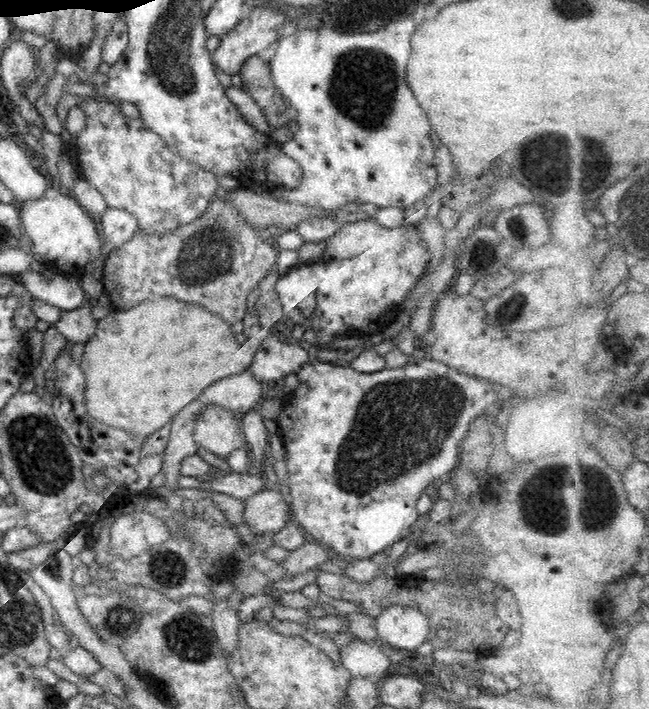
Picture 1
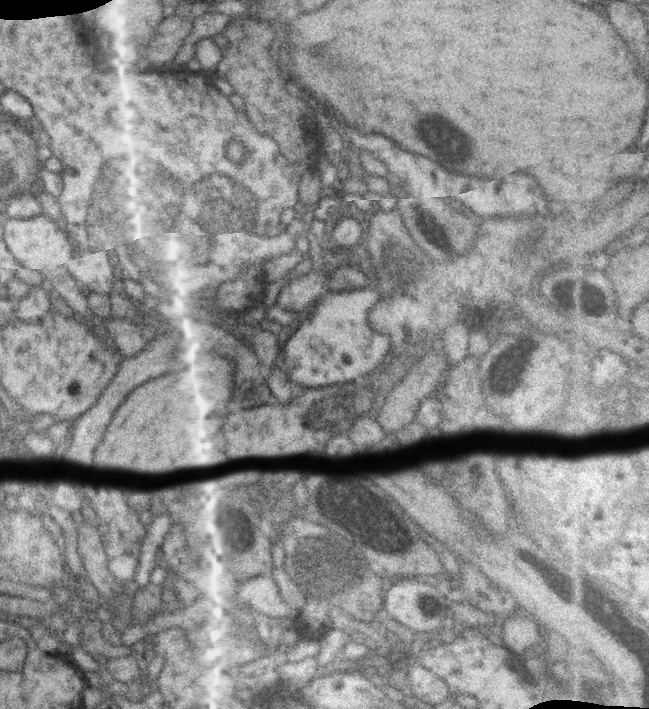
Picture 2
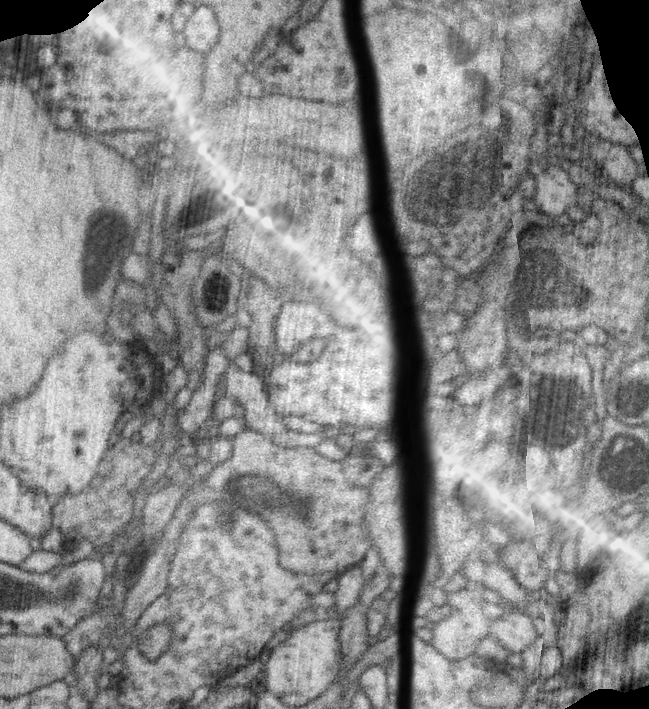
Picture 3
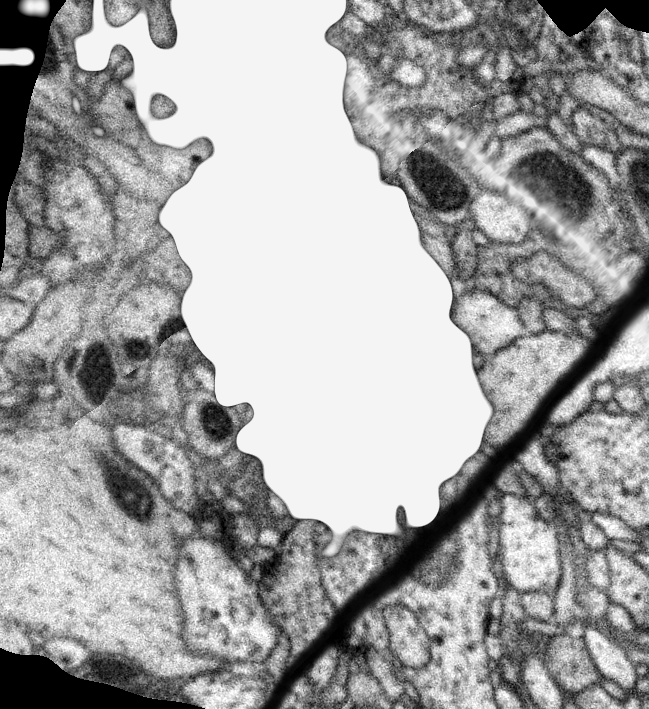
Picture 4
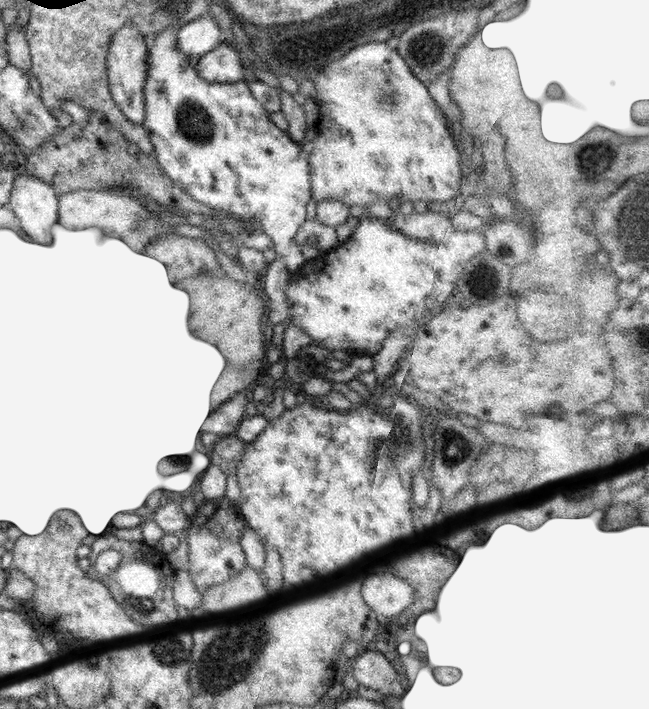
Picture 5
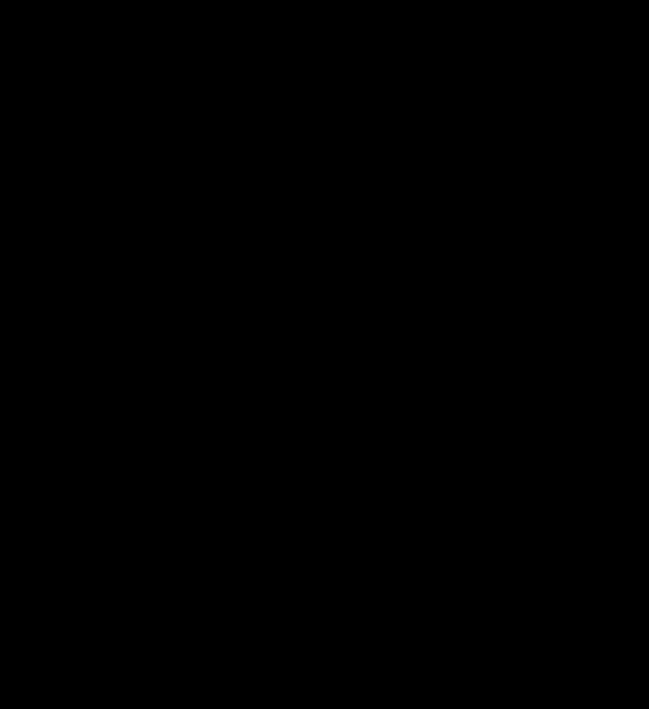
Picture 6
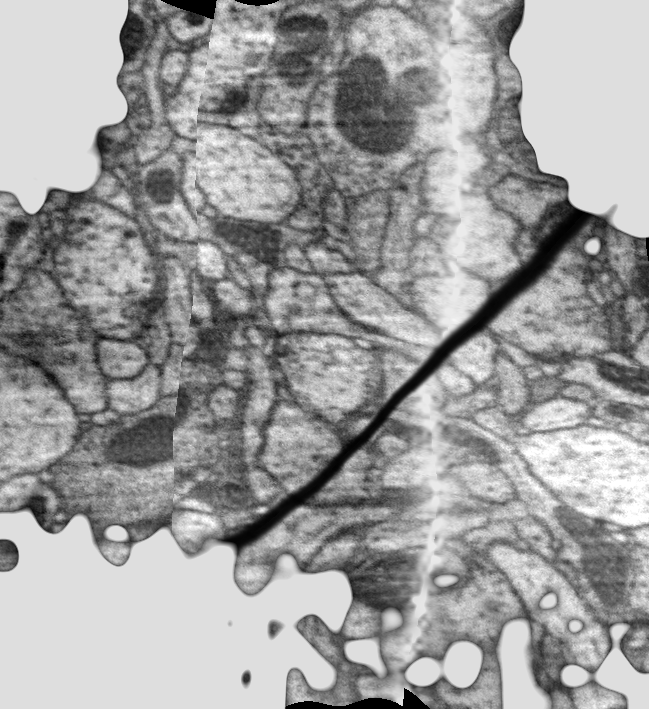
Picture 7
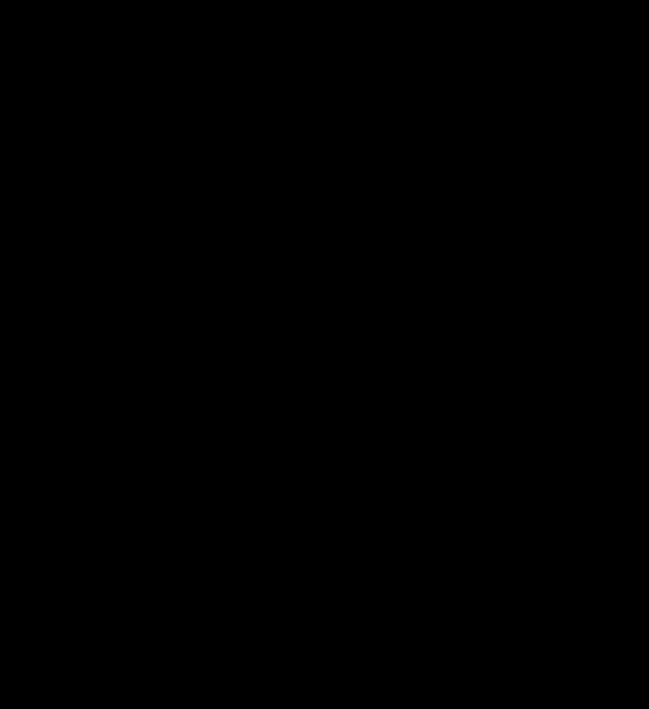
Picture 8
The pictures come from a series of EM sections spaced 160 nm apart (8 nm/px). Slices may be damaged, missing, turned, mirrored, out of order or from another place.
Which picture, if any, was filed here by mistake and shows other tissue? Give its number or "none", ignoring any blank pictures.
7

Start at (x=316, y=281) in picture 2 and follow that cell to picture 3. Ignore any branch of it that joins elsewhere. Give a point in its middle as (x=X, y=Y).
(x=245, y=388)

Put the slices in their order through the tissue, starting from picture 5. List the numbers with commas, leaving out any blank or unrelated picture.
5, 1, 3, 4, 2

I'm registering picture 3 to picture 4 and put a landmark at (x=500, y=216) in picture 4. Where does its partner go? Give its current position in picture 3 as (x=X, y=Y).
(x=481, y=382)

